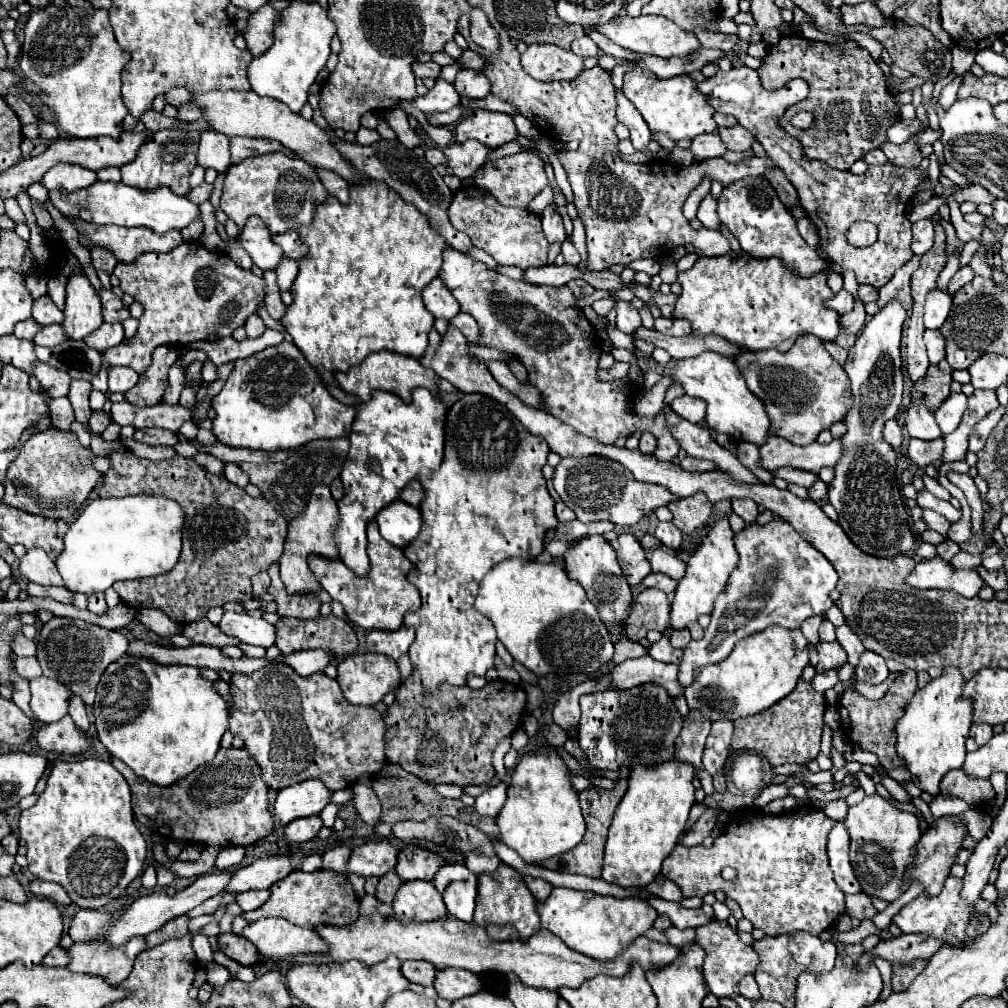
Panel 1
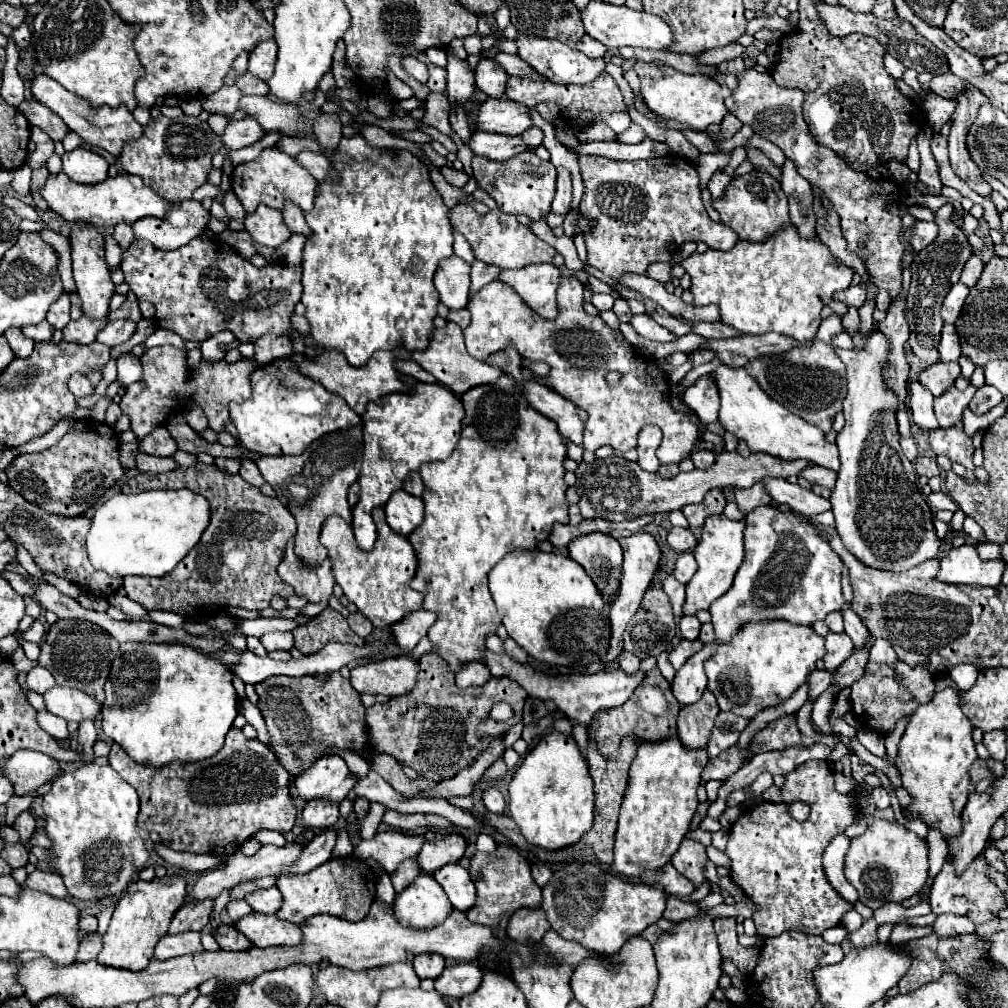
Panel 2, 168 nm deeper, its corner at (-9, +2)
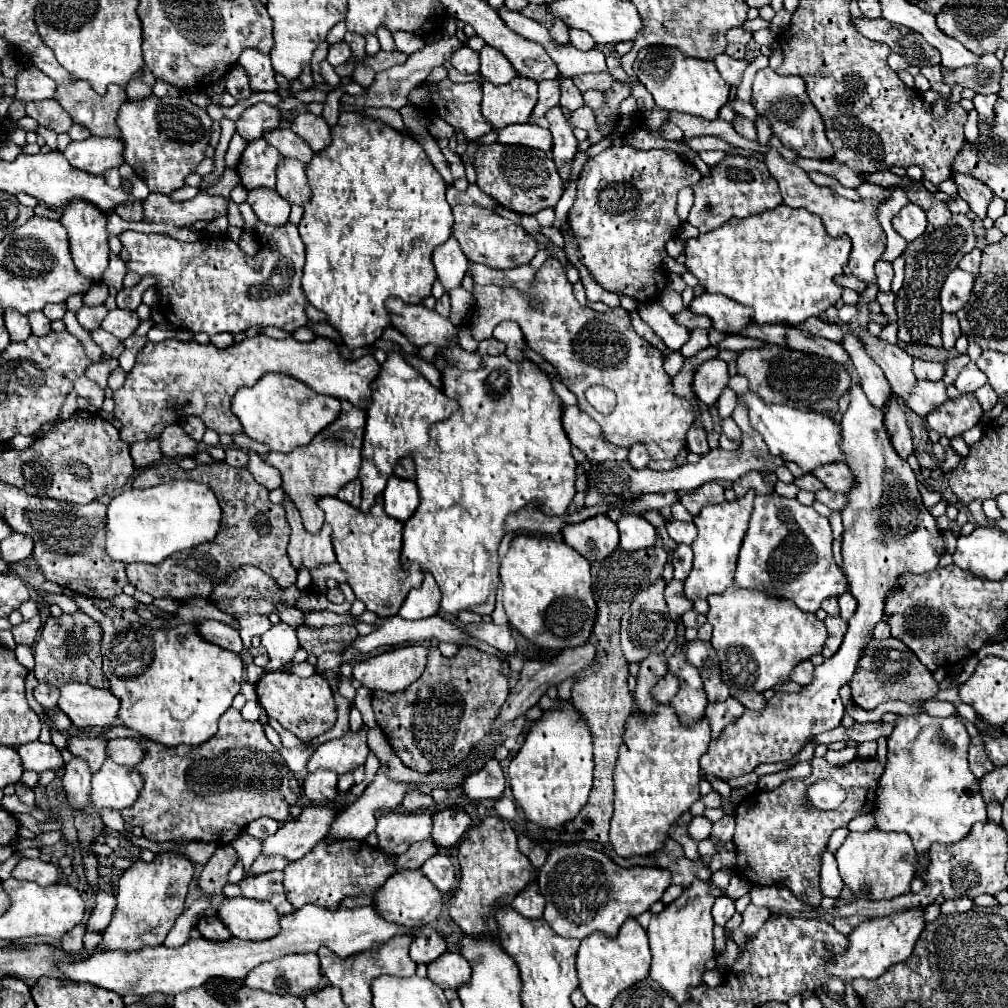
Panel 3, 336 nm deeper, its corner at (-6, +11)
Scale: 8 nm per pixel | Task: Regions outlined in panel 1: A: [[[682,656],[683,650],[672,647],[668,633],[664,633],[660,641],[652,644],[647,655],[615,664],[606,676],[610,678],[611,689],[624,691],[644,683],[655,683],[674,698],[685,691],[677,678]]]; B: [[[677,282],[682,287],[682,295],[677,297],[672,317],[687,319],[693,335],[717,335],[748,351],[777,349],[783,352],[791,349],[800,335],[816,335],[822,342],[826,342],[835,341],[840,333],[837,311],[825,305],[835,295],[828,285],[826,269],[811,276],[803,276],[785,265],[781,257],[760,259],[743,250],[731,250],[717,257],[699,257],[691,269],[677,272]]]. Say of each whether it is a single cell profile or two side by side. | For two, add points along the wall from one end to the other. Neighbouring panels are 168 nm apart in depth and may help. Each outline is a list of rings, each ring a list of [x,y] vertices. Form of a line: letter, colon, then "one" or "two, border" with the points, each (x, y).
A: two, border (647, 655), (649, 654), (657, 661), (678, 664)
B: one

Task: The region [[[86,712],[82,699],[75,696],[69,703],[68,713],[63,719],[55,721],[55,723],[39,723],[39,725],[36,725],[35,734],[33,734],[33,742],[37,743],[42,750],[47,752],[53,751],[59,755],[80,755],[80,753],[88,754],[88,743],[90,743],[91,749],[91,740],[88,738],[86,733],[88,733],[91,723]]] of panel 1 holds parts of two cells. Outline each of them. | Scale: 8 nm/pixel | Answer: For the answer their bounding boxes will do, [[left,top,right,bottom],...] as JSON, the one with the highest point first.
[[67,696,91,734],[33,714,91,755]]

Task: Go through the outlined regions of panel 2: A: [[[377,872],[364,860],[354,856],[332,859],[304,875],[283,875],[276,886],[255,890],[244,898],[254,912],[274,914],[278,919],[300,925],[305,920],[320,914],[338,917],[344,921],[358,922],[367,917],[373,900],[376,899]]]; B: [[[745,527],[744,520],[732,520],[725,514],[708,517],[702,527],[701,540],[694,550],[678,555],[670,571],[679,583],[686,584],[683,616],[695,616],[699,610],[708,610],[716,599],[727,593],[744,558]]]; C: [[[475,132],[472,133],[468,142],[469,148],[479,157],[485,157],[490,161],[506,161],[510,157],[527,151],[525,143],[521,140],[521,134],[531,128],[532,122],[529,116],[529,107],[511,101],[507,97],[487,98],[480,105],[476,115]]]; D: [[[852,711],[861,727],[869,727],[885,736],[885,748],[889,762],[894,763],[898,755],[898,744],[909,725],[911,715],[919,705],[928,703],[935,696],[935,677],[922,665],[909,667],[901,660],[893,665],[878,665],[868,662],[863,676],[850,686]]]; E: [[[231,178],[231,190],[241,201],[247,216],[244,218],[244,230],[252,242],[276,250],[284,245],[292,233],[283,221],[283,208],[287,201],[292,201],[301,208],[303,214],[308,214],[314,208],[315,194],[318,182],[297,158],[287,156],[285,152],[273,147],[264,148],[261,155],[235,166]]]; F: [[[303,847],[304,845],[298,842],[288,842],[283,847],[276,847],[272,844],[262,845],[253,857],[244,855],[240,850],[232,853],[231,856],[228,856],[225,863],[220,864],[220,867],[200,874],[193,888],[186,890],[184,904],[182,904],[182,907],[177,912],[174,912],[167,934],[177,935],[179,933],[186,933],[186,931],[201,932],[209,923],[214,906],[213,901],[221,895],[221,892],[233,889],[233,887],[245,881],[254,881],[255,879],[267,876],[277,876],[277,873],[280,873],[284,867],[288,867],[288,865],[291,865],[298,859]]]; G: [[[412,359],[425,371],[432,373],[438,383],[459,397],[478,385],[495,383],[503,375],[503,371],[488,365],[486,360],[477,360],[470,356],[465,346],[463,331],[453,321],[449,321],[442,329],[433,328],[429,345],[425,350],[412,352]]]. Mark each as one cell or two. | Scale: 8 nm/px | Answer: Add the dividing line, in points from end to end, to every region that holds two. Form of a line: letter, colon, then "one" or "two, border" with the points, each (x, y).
A: two, border (276, 886), (282, 900), (274, 913)
B: two, border (692, 551), (697, 568), (691, 578), (685, 583)
C: two, border (476, 130), (498, 133), (519, 136)
D: two, border (910, 715), (903, 716), (885, 736)
E: two, border (281, 212), (276, 208), (261, 203), (252, 212), (247, 214)
F: two, border (213, 900), (195, 900), (184, 904)
G: one

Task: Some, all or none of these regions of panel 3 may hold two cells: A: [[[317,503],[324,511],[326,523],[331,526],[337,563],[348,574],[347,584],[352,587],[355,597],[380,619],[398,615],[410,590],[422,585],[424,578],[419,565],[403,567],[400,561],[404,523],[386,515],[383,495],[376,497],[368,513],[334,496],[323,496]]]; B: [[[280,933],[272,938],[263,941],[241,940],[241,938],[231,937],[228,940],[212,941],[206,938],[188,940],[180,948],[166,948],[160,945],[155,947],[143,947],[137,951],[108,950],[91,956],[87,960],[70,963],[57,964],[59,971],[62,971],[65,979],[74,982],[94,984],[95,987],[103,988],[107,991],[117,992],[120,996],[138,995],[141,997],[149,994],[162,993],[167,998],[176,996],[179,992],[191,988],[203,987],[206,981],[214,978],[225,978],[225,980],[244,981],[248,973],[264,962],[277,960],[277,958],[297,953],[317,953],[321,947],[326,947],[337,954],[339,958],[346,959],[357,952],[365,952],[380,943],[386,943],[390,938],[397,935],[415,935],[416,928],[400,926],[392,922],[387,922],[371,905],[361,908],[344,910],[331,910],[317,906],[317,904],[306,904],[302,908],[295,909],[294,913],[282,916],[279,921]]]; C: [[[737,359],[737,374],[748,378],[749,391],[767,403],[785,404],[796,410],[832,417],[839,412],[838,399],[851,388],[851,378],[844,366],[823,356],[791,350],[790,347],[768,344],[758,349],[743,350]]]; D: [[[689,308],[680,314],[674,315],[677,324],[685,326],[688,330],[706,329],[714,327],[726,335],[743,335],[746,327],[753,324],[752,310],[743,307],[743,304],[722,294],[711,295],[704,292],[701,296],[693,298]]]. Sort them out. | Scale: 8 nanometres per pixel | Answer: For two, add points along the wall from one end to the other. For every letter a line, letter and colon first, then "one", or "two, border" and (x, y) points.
A: one
B: one
C: one
D: two, border (689, 306), (692, 311), (707, 315), (712, 326)

